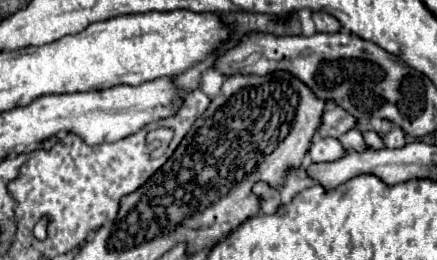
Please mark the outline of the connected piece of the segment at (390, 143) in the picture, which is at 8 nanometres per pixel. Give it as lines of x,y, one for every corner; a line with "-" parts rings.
392,128
388,134
382,136
382,140
384,140
386,148
400,148
400,146
406,144
404,142
404,132
400,128

